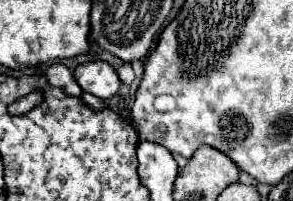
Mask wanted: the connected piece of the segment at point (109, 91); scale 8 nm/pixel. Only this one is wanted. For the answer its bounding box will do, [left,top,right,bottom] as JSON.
[73,62,121,100]

